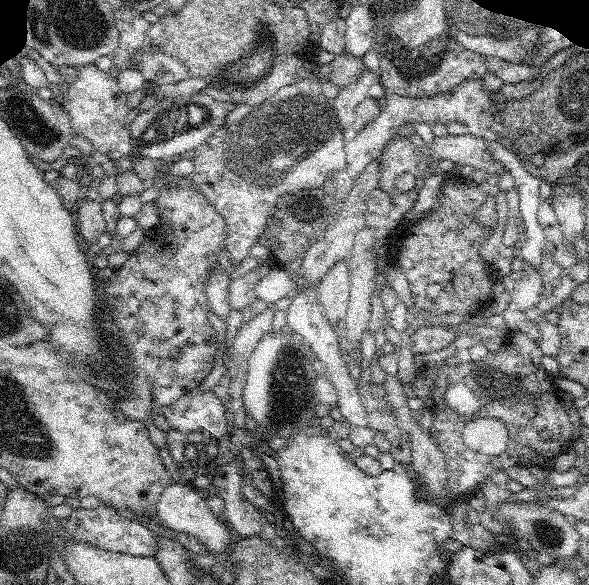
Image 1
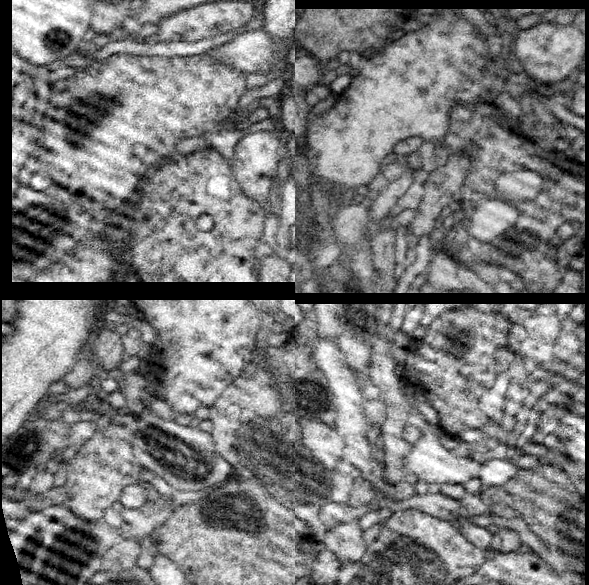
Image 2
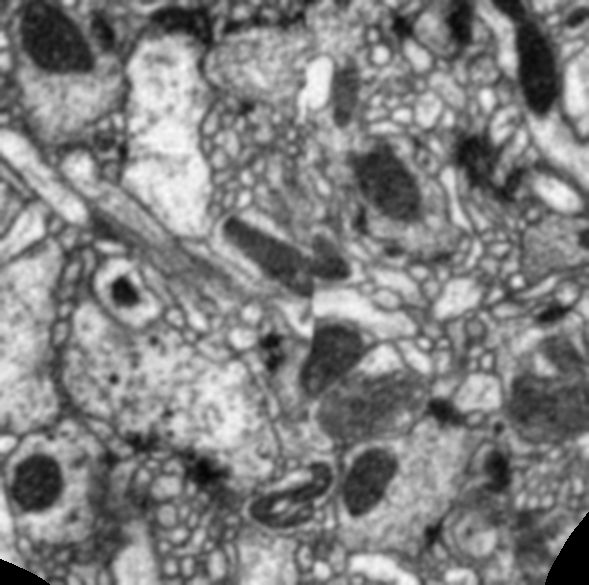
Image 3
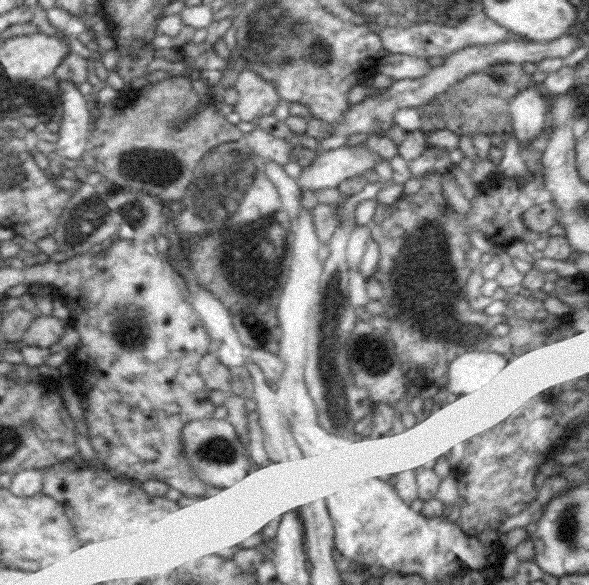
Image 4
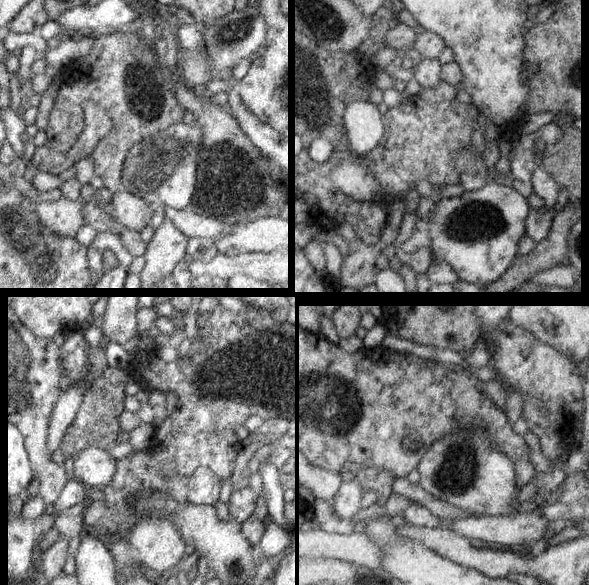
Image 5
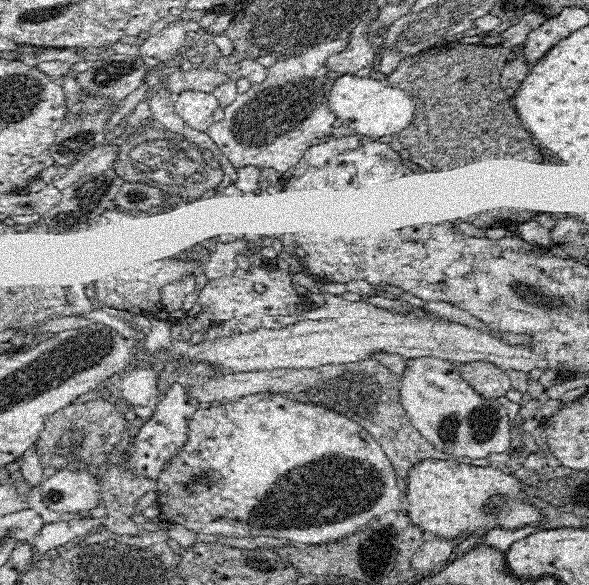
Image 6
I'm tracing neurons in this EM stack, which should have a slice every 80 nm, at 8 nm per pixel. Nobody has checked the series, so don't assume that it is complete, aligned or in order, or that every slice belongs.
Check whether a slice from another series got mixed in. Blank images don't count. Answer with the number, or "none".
6

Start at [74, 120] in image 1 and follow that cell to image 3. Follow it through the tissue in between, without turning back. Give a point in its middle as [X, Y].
[267, 573]

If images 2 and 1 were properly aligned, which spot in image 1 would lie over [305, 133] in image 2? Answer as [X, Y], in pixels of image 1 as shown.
[243, 455]

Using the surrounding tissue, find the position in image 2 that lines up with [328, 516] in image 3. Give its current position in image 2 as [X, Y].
[171, 499]

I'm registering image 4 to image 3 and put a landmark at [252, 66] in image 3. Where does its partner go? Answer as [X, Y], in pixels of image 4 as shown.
[492, 480]

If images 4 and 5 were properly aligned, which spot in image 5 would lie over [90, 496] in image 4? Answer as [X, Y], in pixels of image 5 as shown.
[512, 354]

